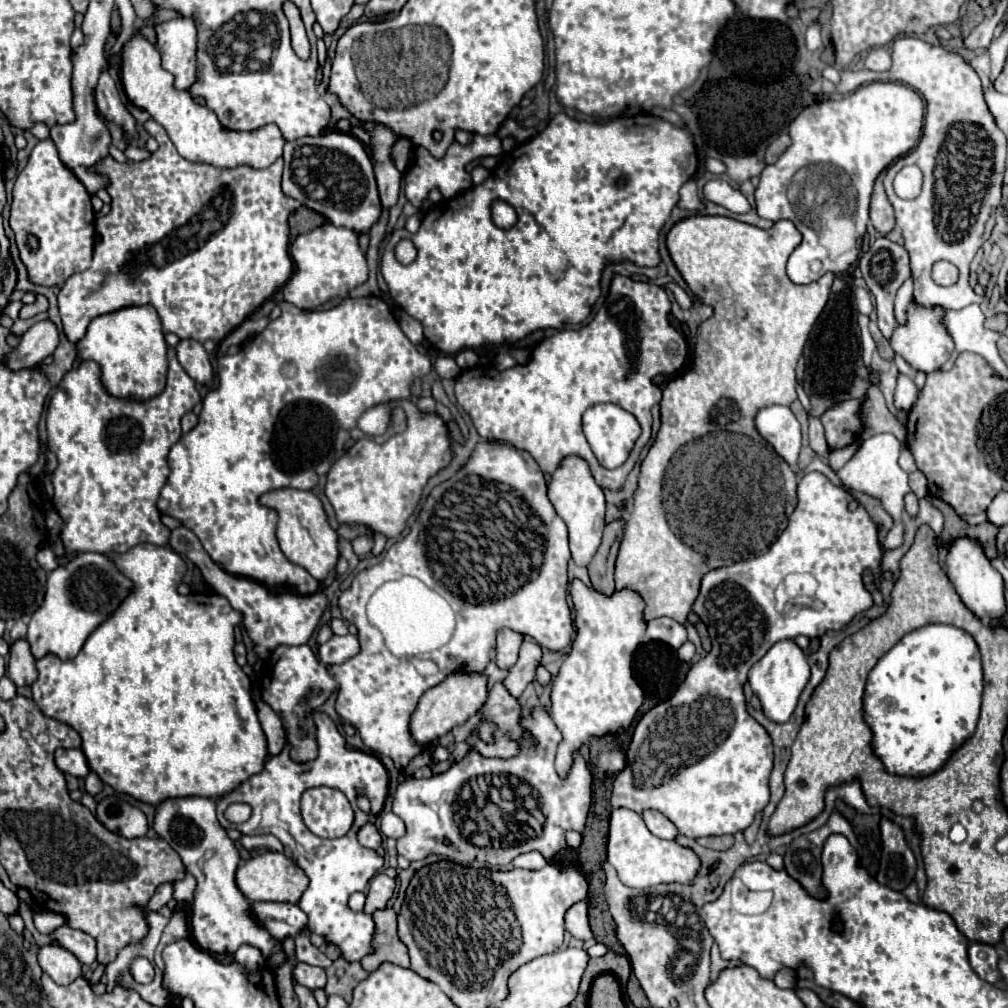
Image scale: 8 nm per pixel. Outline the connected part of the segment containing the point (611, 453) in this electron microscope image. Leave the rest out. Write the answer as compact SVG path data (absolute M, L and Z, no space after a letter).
M596 404L596 406L588 408L582 418L582 428L584 428L584 434L588 438L592 452L596 454L598 462L604 468L616 468L616 466L624 464L636 438L640 436L640 424L636 422L636 418L616 404Z

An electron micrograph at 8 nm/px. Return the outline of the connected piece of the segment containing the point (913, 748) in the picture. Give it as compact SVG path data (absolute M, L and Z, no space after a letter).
M928 624L906 634L868 676L864 714L874 732L874 752L886 770L902 776L936 772L974 734L982 700L982 666L976 640L948 624Z

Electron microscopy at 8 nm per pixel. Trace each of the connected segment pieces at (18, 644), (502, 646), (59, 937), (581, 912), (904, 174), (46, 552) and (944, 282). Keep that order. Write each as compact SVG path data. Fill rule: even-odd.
M20 638L10 646L8 672L10 672L10 678L14 680L16 686L24 686L24 684L30 686L38 678L36 660L30 652L30 644L26 638Z
M502 628L498 632L498 654L496 654L496 662L500 668L510 668L516 658L518 658L518 650L520 650L520 644L522 644L524 636L510 630L510 628Z
M68 924L52 930L50 938L62 948L70 950L82 964L92 964L96 960L96 942L82 930L74 930Z
M584 900L576 902L566 912L566 930L578 940L590 940L592 938L592 930L588 926L588 906Z
M904 166L894 178L894 190L900 198L916 198L922 190L922 170L918 166Z
M50 546L40 548L40 552L38 552L38 562L40 562L40 566L42 566L46 572L50 572L50 570L54 570L54 568L58 566L56 554L54 554L54 550L52 550Z
M940 260L932 268L932 278L940 286L950 286L950 284L954 284L958 280L958 268L954 264L950 264L950 262Z

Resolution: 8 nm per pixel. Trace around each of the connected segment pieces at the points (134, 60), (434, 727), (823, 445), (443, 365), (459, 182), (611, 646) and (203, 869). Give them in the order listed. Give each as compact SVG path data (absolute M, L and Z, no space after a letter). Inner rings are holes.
M132 38L130 42L126 42L122 58L122 84L126 96L134 102L134 106L144 108L158 124L164 126L176 150L186 160L220 168L268 168L276 158L282 156L282 146L286 140L274 124L266 124L250 132L228 130L220 124L218 116L210 108L196 104L186 90L176 90L172 86L174 76L160 66L160 54L148 40Z
M464 668L454 670L450 676L446 676L446 680L442 680L440 684L422 694L410 722L410 732L414 740L428 744L450 732L450 728L464 724L472 714L476 714L482 708L486 696L488 696L488 676L484 672L466 672Z
M808 418L810 422L810 448L822 456L822 458L828 458L830 456L830 448L828 448L828 442L826 442L826 434L824 434L824 426L820 420L816 418Z
M438 356L434 362L434 370L438 372L440 378L456 378L460 372L460 368L452 356Z
M474 136L472 144L468 146L460 146L460 144L452 144L446 152L446 156L442 160L436 160L432 158L424 148L416 148L416 158L414 158L414 164L412 168L406 172L406 198L416 206L420 208L422 200L428 196L428 192L432 188L438 188L440 194L444 198L454 198L456 194L460 192L466 192L470 186L472 186L472 180L470 180L470 174L464 170L464 166L478 158L478 156L500 156L502 154L502 144L500 144L500 138L494 138L494 136Z
M580 578L572 580L570 596L576 610L576 638L552 684L550 710L554 724L562 732L562 744L556 754L556 770L562 778L570 770L572 752L582 742L590 736L604 736L628 728L644 700L644 692L632 674L632 654L642 644L646 632L646 604L642 596L630 588L614 590L614 594L606 596L586 586Z
M200 796L164 800L156 806L154 830L180 854L186 870L198 882L190 908L192 940L212 954L234 954L242 944L250 944L262 952L266 968L276 970L274 964L270 964L270 952L274 952L278 944L274 944L274 936L270 936L266 928L258 928L258 924L250 920L250 902L236 886L240 852L218 818L214 818L214 800Z

